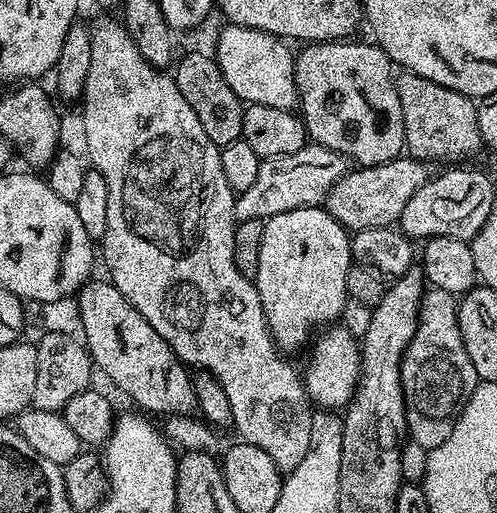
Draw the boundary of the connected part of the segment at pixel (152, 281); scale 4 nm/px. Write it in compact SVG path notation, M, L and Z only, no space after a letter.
M120 20L117 21L101 21L96 26L92 26L89 34L91 39L91 67L87 67L87 83L85 84L85 91L83 94L83 106L85 105L85 145L89 148L88 160L91 162L92 168L97 169L102 175L103 179L107 179L107 231L103 238L105 244L105 265L109 268L107 273L108 280L113 282L114 287L119 290L127 299L127 303L131 303L131 307L135 307L135 311L139 311L139 315L143 315L143 319L147 319L147 323L151 323L151 327L155 327L155 331L159 331L159 335L163 335L163 339L171 347L171 351L175 351L175 355L181 361L185 362L186 366L192 367L197 371L204 371L215 375L215 379L223 387L223 391L227 391L227 399L231 399L231 411L233 412L233 425L242 442L247 445L254 445L263 451L267 451L267 455L271 455L271 459L275 459L277 468L282 471L288 471L299 467L299 463L303 463L303 455L307 455L307 447L311 447L311 423L313 422L314 410L311 408L311 402L308 393L305 391L305 382L297 373L284 361L282 350L277 348L277 343L273 339L273 333L269 330L267 323L267 315L263 311L263 303L259 299L259 291L256 284L250 278L244 277L239 271L239 267L235 267L235 231L237 230L237 216L233 214L233 203L235 194L233 188L227 183L226 177L223 176L223 163L221 162L221 150L219 146L207 137L203 126L199 121L199 116L195 115L195 111L191 109L191 104L180 94L176 87L174 78L168 72L156 69L151 63L147 63L147 59L143 59L143 55L139 55L139 47L133 42L133 36L125 30L124 24Z

